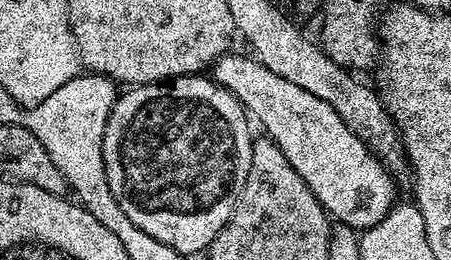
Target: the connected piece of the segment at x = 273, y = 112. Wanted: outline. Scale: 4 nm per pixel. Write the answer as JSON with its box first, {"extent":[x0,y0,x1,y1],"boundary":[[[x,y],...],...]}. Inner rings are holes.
{"extent":[210,55,394,230],"boundary":[[[232,55],[216,60],[210,69],[211,79],[239,100],[249,117],[265,128],[261,129],[286,154],[290,166],[294,166],[329,217],[357,230],[380,224],[394,207],[394,181],[384,163],[334,114],[334,106],[326,106],[322,98],[314,98],[294,82],[278,78],[251,55]]]}

